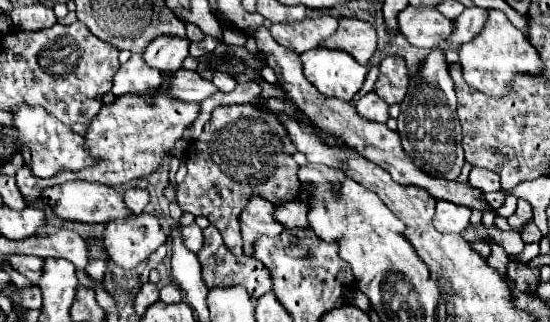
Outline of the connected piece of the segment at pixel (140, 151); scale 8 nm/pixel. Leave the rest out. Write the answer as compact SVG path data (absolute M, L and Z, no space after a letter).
M164 82L160 86L160 90L156 90L152 104L144 102L136 94L132 96L132 100L128 104L128 94L126 94L126 96L118 96L112 104L102 106L98 116L90 122L88 134L86 134L86 146L90 148L90 154L102 158L102 162L96 164L94 168L84 168L78 172L60 172L48 180L34 178L34 174L30 174L30 166L22 166L22 170L18 170L18 174L16 174L16 184L22 192L22 196L26 200L38 200L42 188L62 184L68 180L90 180L90 182L100 182L100 184L112 186L112 184L126 184L130 180L146 178L152 172L156 172L158 166L162 164L162 160L174 148L174 144L182 138L184 130L200 114L200 104L196 104L196 102L186 104L182 100L170 98L168 88L170 88L168 82Z

